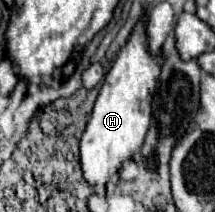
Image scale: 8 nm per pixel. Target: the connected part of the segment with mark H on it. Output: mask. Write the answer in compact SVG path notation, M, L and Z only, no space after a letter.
M144 18L134 26L126 46L118 52L108 70L100 94L96 98L88 126L80 138L80 162L84 178L94 184L106 184L110 176L134 154L138 154L152 118L152 94L156 90L164 54L152 54L148 48L148 34Z

